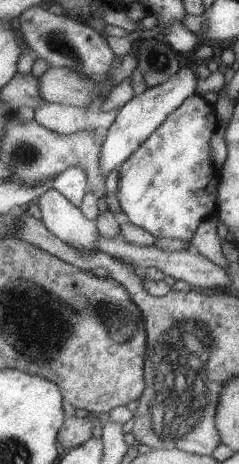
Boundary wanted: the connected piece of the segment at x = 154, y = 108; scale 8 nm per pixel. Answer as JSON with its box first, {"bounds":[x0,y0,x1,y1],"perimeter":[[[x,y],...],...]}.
{"bounds":[101,65,197,176],"perimeter":[[[185,65],[179,68],[179,72],[169,80],[147,88],[143,94],[133,97],[125,106],[120,108],[117,116],[112,121],[107,122],[107,131],[104,132],[103,156],[101,156],[103,166],[101,168],[103,168],[105,176],[108,176],[115,168],[119,169],[121,164],[141,146],[141,143],[155,132],[157,126],[163,124],[167,120],[167,116],[183,104],[185,98],[195,93],[197,79],[192,65]]]}

